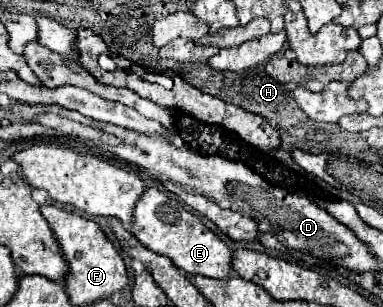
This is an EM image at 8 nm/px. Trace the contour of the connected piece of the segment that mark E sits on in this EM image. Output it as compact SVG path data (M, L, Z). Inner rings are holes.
M148 189L140 197L134 209L132 235L136 235L136 239L150 251L170 257L174 265L188 275L226 279L232 271L232 249L216 233L212 233L194 213L184 209L178 199L158 189Z

